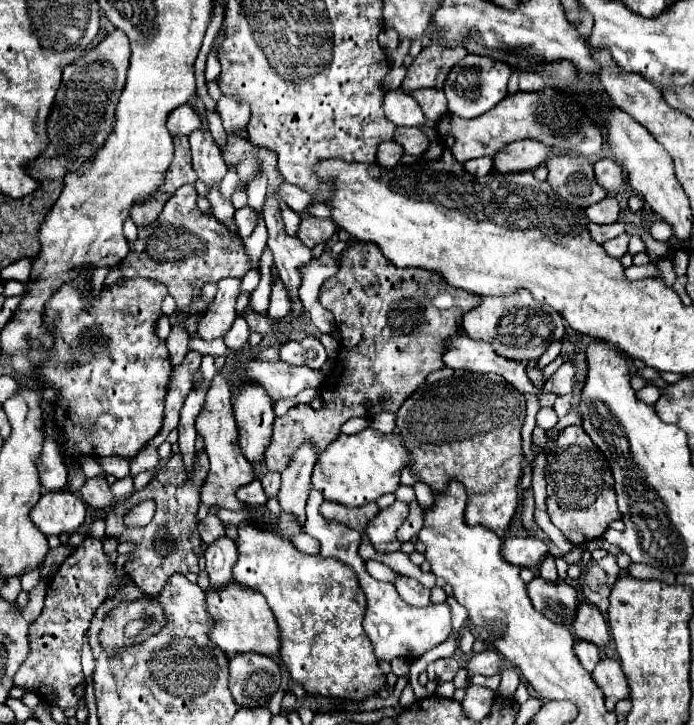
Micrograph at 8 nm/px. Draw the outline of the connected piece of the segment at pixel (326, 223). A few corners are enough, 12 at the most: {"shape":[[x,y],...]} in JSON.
{"shape":[[307,217],[297,237],[313,249],[337,231],[331,219]]}

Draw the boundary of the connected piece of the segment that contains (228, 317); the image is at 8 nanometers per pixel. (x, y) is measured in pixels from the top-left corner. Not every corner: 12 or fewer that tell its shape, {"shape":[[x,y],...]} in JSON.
{"shape":[[241,279],[217,283],[211,307],[199,317],[205,341],[221,339],[237,317]]}

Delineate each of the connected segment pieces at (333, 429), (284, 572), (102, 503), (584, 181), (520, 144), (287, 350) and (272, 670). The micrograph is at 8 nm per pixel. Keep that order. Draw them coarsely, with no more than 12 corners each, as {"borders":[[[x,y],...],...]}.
{"borders":[[[351,243],[321,287],[325,407],[275,417],[269,471],[399,409],[481,297]],[[239,525],[233,579],[265,595],[307,695],[385,687],[365,595],[337,559]],[[103,475],[81,487],[81,499],[105,509],[113,505],[111,485]],[[549,157],[547,181],[575,207],[609,195],[585,157]],[[515,141],[493,159],[499,173],[533,171],[549,155],[539,141]],[[315,339],[289,341],[279,351],[281,361],[321,369],[325,347]],[[259,653],[229,659],[239,707],[265,707],[279,691],[279,663]]]}

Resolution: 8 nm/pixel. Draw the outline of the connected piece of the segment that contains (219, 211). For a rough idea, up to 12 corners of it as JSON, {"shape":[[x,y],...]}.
{"shape":[[217,187],[209,189],[207,201],[221,223],[231,231],[235,207],[225,201]]}

